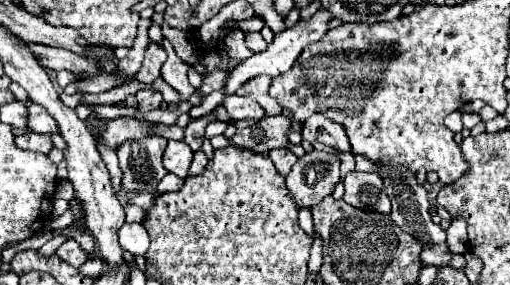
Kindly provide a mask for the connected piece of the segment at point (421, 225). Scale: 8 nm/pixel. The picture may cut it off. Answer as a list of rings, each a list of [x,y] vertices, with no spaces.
[[[380,166],[380,170],[382,170],[382,180],[386,184],[388,198],[392,202],[390,218],[396,222],[396,226],[400,226],[404,232],[412,234],[416,240],[422,242],[420,260],[426,266],[436,266],[436,268],[448,266],[448,262],[454,258],[454,252],[450,252],[450,248],[448,248],[446,232],[438,224],[434,224],[430,218],[430,212],[428,212],[430,204],[428,204],[428,196],[426,196],[424,186],[420,186],[416,182],[416,176],[408,170],[388,170],[388,166]]]

